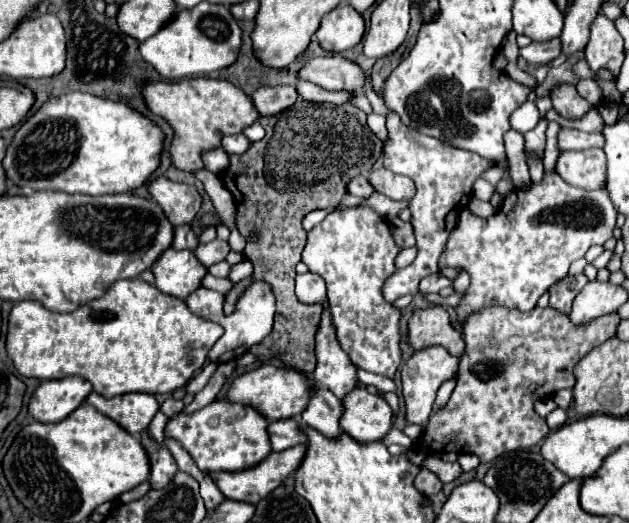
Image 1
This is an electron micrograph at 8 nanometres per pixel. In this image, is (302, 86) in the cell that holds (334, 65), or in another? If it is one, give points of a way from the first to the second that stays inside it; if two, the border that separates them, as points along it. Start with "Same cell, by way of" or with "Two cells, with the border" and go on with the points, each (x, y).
Two cells, with the border (299, 79), (313, 82), (314, 84), (317, 84), (318, 86), (321, 86), (322, 88), (331, 91), (348, 91), (353, 92), (354, 94)

